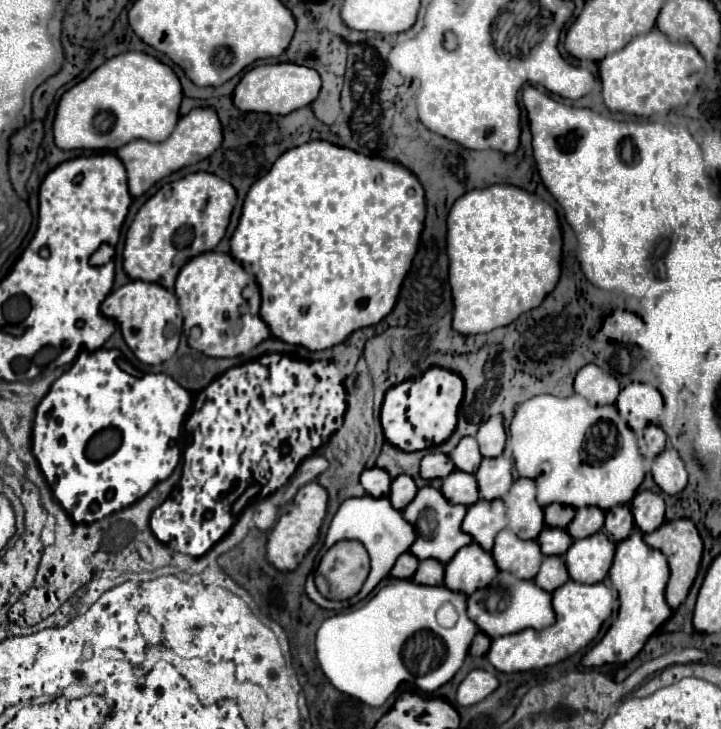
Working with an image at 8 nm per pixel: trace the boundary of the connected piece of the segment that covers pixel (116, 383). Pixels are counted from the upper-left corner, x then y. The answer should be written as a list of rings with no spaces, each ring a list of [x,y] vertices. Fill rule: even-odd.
[[[120,350],[82,352],[40,402],[32,452],[70,518],[90,524],[138,502],[174,472],[182,458],[176,442],[190,406],[192,394],[170,376],[130,374]]]

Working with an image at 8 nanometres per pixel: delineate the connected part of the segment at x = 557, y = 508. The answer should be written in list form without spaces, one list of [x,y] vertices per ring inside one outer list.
[[[548,504],[544,508],[546,524],[554,528],[566,528],[572,522],[572,516],[576,514],[576,508],[566,506],[566,504]]]

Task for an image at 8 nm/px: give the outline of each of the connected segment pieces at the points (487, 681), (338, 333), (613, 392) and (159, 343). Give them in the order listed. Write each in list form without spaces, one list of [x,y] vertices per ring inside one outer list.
[[[472,670],[464,680],[462,684],[458,686],[458,692],[456,692],[456,700],[458,704],[462,706],[472,706],[480,700],[484,700],[488,694],[492,694],[494,690],[498,688],[498,680],[494,674],[486,672],[486,670]]]
[[[312,140],[308,144],[302,144],[300,148],[292,148],[284,152],[284,156],[280,156],[280,160],[276,160],[276,164],[270,168],[270,172],[262,176],[256,184],[252,184],[252,188],[248,190],[244,198],[240,224],[230,240],[230,250],[232,250],[232,256],[238,262],[242,262],[244,268],[248,268],[248,272],[256,276],[260,284],[260,292],[262,292],[260,314],[264,322],[270,326],[272,334],[288,344],[300,344],[308,350],[324,350],[324,348],[332,348],[344,342],[358,328],[378,324],[384,316],[392,312],[402,280],[406,272],[410,270],[412,258],[418,250],[418,240],[424,228],[424,218],[426,218],[424,188],[408,168],[404,168],[402,164],[396,164],[394,160],[380,160],[380,158],[364,156],[350,148],[342,148],[326,140]]]
[[[588,364],[576,374],[574,390],[582,394],[592,406],[602,406],[614,402],[620,392],[620,384],[610,372],[598,368],[596,364]]]
[[[132,280],[106,296],[102,312],[120,326],[126,344],[140,362],[162,364],[176,352],[182,332],[182,312],[178,298],[170,290],[152,282]]]

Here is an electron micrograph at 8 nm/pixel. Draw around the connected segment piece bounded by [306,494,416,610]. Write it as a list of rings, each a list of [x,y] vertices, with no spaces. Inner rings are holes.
[[[366,494],[362,498],[348,498],[348,500],[342,502],[342,506],[338,508],[338,512],[334,514],[334,518],[330,522],[322,551],[327,552],[332,544],[336,544],[336,540],[360,540],[364,544],[364,548],[368,548],[368,554],[372,556],[372,572],[368,574],[368,580],[364,584],[362,592],[356,594],[352,600],[334,602],[334,600],[328,600],[324,596],[320,596],[320,592],[316,592],[316,586],[312,584],[312,578],[308,578],[306,580],[306,594],[310,596],[310,600],[314,600],[318,606],[322,606],[326,610],[348,610],[356,602],[364,600],[376,588],[376,584],[384,576],[388,576],[396,558],[400,554],[404,554],[414,544],[416,530],[412,528],[412,524],[408,524],[408,520],[404,520],[400,510],[392,508],[392,504],[386,496],[374,498],[374,496]]]

